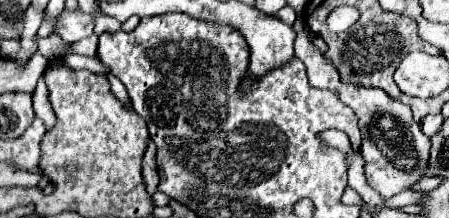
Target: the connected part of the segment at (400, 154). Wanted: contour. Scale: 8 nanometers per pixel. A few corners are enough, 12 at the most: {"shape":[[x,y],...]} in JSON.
{"shape":[[293,24],[310,84],[337,92],[362,130],[368,184],[392,198],[428,174],[430,138],[406,104],[342,84]]}

